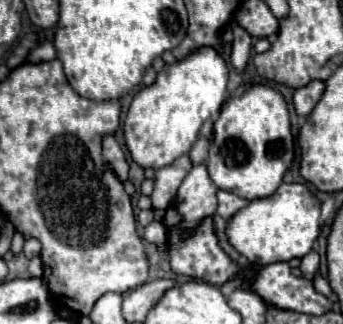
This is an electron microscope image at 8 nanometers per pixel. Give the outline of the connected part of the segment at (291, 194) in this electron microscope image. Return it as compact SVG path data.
M282 184L272 196L252 200L246 208L242 208L242 212L236 212L228 222L226 234L230 244L242 256L246 256L250 262L256 262L256 264L290 262L292 258L302 258L312 250L316 238L320 236L320 200L304 184Z

